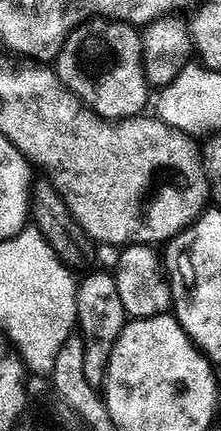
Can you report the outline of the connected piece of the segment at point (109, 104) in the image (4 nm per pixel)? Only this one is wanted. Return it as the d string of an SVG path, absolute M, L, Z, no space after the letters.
M96 18L72 30L53 61L64 86L106 120L128 120L148 107L147 75L143 72L143 37L138 27Z

